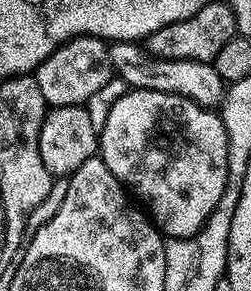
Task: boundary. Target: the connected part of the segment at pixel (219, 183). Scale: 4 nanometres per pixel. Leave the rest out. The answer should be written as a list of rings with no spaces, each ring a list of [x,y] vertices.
[[[126,90],[125,95],[119,97],[119,101],[115,101],[115,105],[111,105],[111,113],[107,113],[107,121],[99,132],[99,157],[105,162],[107,169],[111,169],[111,173],[115,173],[118,181],[125,184],[126,188],[136,196],[140,206],[144,208],[149,218],[153,220],[162,236],[168,237],[170,240],[196,237],[201,231],[201,227],[208,221],[209,216],[213,214],[213,210],[218,205],[220,198],[223,197],[225,186],[228,183],[227,129],[223,127],[220,114],[208,107],[200,107],[198,103],[185,99],[182,95],[172,95],[162,91]]]

